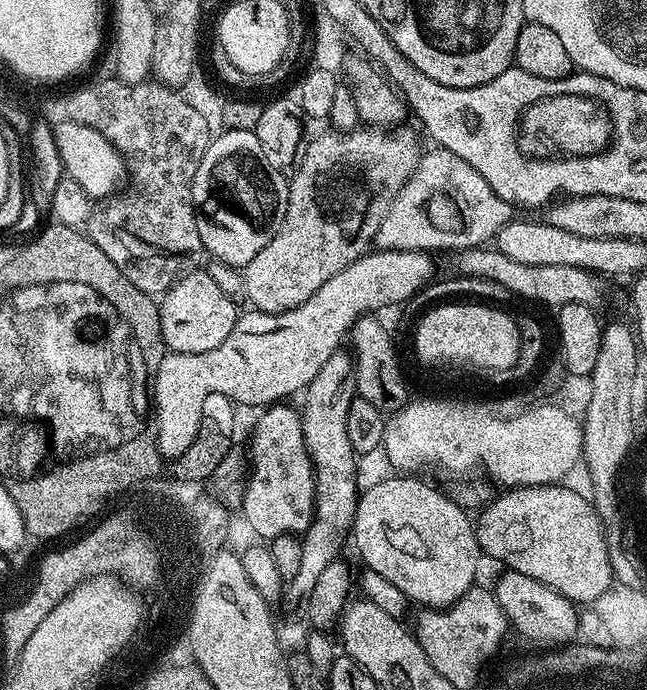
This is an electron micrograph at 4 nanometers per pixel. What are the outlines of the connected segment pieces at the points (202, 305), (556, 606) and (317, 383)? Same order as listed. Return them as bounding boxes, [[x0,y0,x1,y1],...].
[[159,270,237,354],[494,570,577,646],[280,350,357,621]]

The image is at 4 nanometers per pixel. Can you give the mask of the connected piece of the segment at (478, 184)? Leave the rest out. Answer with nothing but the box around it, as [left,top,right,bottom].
[374,146,514,253]

